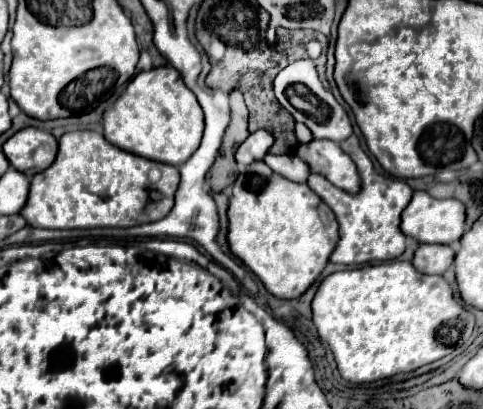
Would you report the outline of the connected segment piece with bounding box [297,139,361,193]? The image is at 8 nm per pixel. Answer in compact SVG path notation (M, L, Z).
M311 141L297 147L297 155L311 165L311 171L325 175L333 185L347 193L359 193L361 179L355 163L345 155L335 141Z

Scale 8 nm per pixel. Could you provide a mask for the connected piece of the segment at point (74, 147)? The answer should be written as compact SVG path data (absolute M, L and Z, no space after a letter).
M69 131L59 139L59 153L51 167L37 173L31 181L27 205L21 215L31 227L41 229L95 229L95 227L135 227L165 217L179 187L179 169L175 165L149 161L111 145L97 131Z

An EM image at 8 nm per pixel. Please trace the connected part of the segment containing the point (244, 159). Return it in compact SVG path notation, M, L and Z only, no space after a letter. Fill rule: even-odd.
M255 131L239 145L235 159L239 165L251 165L255 161L263 161L263 157L269 153L273 143L275 137L269 131Z

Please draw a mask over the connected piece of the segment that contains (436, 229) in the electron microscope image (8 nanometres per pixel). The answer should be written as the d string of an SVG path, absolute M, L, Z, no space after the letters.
M415 191L411 203L401 215L401 231L419 243L441 243L451 245L461 239L465 231L465 207L457 199L433 199L425 191Z

